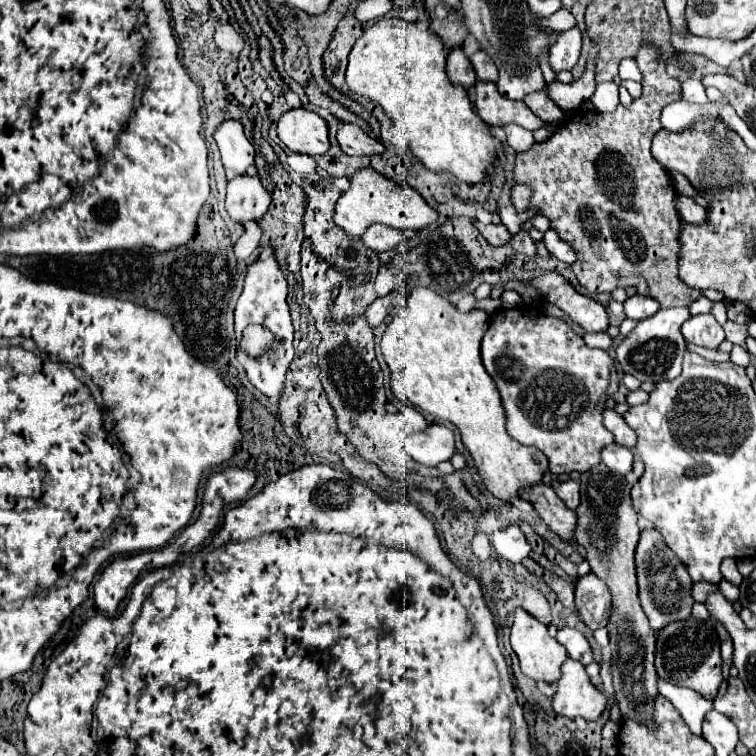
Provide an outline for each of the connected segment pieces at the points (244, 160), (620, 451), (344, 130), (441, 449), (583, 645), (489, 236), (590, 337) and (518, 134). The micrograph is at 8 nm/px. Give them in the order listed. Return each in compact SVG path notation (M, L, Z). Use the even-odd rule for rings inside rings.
M227 119L215 133L213 139L221 151L225 171L231 175L247 175L247 169L255 163L255 149L243 133L243 125L235 119Z
M615 443L613 445L607 445L603 447L601 451L601 461L607 465L607 469L615 475L627 475L631 471L631 463L633 463L633 453L625 447L617 447Z
M343 123L341 129L337 131L337 141L341 145L341 149L345 151L345 155L377 155L377 153L383 153L383 145L369 137L359 125L353 125L353 123Z
M429 425L421 433L413 433L405 439L405 451L421 465L435 467L441 461L449 461L455 453L455 435L445 425Z
M559 629L557 631L557 641L567 649L571 659L575 659L583 665L589 665L593 661L591 647L589 647L587 639L577 629Z
M473 221L473 225L479 229L479 233L491 243L491 245L495 245L495 247L501 247L501 245L505 245L509 239L511 239L511 233L507 231L507 227L503 227L503 223L499 223L499 225L495 225L495 223L481 223L481 221Z
M585 333L583 335L587 347L597 347L597 349L609 349L611 347L611 337L607 333Z
M503 127L503 129L505 129L505 133L507 133L507 145L513 147L517 153L529 149L529 147L535 143L533 133L529 133L529 131L523 129L523 127Z

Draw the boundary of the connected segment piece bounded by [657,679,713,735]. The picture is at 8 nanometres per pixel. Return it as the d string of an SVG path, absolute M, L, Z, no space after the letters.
M663 679L657 681L657 689L663 697L667 697L675 709L679 709L681 717L685 719L685 723L689 725L689 729L695 733L695 735L701 735L701 723L703 723L703 717L709 709L713 709L713 703L703 699L697 691L691 691L691 689L683 689L679 685L671 685Z

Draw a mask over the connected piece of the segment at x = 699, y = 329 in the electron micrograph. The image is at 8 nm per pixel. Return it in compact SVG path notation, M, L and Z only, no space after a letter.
M711 313L689 317L683 323L681 331L683 331L683 337L687 343L695 343L695 345L701 345L707 349L715 349L725 339L723 327L715 321L715 317Z

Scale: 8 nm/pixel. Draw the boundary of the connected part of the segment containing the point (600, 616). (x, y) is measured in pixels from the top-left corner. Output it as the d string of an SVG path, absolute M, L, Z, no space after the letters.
M589 573L577 579L575 605L581 621L595 631L599 627L605 627L609 621L611 593L607 591L607 585L597 579L597 575Z

